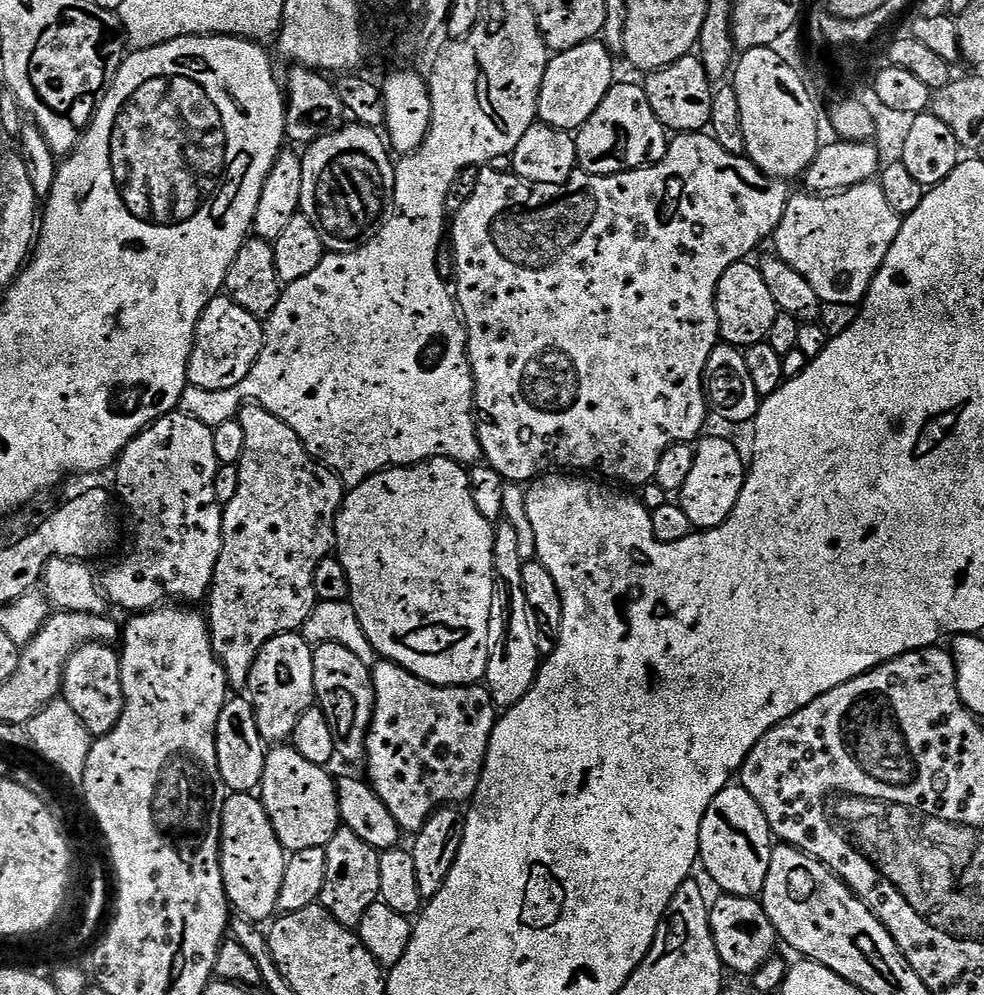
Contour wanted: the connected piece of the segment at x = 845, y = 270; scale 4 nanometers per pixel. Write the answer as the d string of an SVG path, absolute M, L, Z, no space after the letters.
M878 182L859 184L844 192L835 194L803 194L793 195L790 207L784 211L782 222L774 233L775 252L779 259L787 262L810 286L814 286L814 294L825 304L859 305L868 295L870 286L878 274L880 267L890 254L890 246L894 246L894 238L898 238L898 230L902 218L882 194L882 186Z

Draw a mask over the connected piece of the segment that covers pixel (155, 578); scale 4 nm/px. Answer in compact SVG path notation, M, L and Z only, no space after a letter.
M177 410L175 412L169 412L168 415L162 417L160 420L156 420L149 426L149 428L145 428L144 431L138 433L137 436L133 440L131 440L128 444L128 449L124 452L120 453L120 458L118 463L115 465L114 473L116 472L116 488L115 491L118 493L120 491L120 496L124 499L124 504L128 507L128 512L132 515L132 545L128 548L128 553L125 554L124 557L121 558L120 561L117 562L116 565L113 566L112 569L109 570L108 573L105 574L104 578L102 576L102 591L104 595L108 598L109 601L113 605L116 604L120 608L125 608L128 611L128 614L139 614L141 612L150 612L154 608L159 608L165 602L196 602L192 600L200 600L209 595L210 589L212 587L212 579L214 578L214 574L216 573L216 567L218 566L218 558L222 554L222 546L224 545L224 508L221 505L221 502L218 497L216 497L216 481L222 472L222 465L220 459L218 458L218 454L214 454L214 434L212 433L212 429L206 427L202 422L198 422L198 418L194 418L193 416L188 416L182 410Z

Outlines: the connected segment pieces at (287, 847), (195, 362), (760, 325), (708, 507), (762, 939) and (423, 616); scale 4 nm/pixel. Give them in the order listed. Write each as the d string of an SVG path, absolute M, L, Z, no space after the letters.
M276 746L268 752L258 798L264 803L266 814L282 842L285 853L311 848L327 849L334 834L342 827L338 798L337 781L332 780L327 767L306 762L291 746Z
M227 294L215 296L206 306L196 327L196 345L188 363L191 387L215 392L231 392L250 374L264 345L261 317L250 314Z
M741 262L730 266L730 270L722 274L716 291L716 313L720 323L720 340L723 343L743 350L767 341L778 309L774 302L774 294L770 294L770 286L766 286L766 278L762 278L755 263Z
M707 436L699 441L694 470L690 470L690 478L686 478L686 486L678 500L696 530L717 528L728 520L730 513L736 509L746 475L746 460L740 457L739 450L724 436Z
M727 894L717 895L717 900L711 901L708 917L710 918L710 930L714 938L714 946L718 950L718 958L724 963L725 969L729 973L737 972L744 978L751 978L765 962L773 959L772 952L778 945L778 937L770 918L766 918L766 910L759 899L751 896L729 896Z
M426 460L423 464L413 464L406 468L387 468L385 472L374 474L369 480L364 480L358 487L351 489L344 497L338 517L335 551L338 553L338 559L342 562L342 566L346 566L346 574L350 578L350 586L352 587L350 601L354 610L357 611L358 621L361 622L366 638L373 644L373 650L383 657L383 659L400 665L401 668L405 668L405 670L412 672L415 676L422 678L426 682L437 684L439 688L463 688L465 684L480 684L483 681L483 676L486 674L489 675L490 661L494 655L494 640L492 644L492 603L495 602L496 596L498 597L498 577L496 574L496 559L494 558L495 541L496 533L494 531L493 521L482 518L482 510L478 510L478 506L474 502L472 477L469 469L465 465L454 462L453 460Z

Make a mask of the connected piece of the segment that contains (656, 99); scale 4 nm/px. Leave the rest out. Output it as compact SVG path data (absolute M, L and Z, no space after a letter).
M689 54L673 64L649 72L645 80L648 81L643 81L642 87L646 90L646 98L650 98L650 110L654 110L665 129L676 134L704 132L711 125L714 84L708 79L699 55Z

